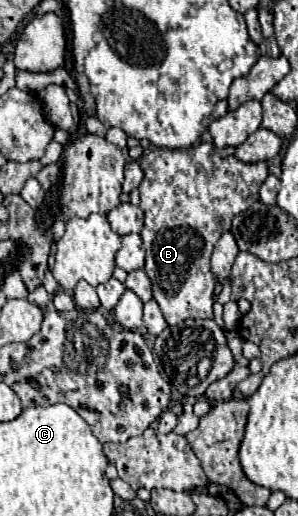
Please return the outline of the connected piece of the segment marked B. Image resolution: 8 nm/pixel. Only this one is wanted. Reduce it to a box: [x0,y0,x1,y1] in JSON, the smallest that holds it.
[138,143,268,325]

